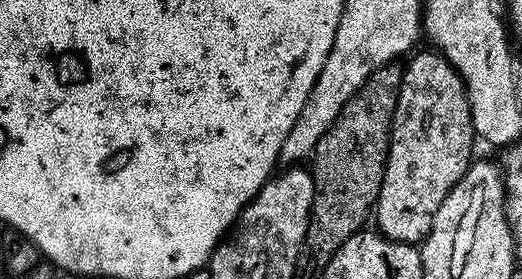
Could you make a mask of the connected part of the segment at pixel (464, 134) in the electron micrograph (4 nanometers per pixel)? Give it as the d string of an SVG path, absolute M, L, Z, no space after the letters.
M440 52L432 53L414 53L397 88L385 179L375 207L376 229L396 242L417 244L429 235L443 200L447 200L451 188L459 184L475 158L465 81Z

